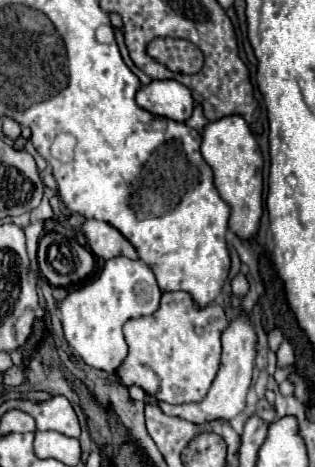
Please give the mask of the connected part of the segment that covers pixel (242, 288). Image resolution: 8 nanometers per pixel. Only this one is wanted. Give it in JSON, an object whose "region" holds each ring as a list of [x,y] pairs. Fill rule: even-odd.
{"region":[[[238,274],[234,280],[232,280],[232,292],[238,296],[238,298],[244,298],[248,294],[248,282],[246,282],[246,276],[244,274]]]}

